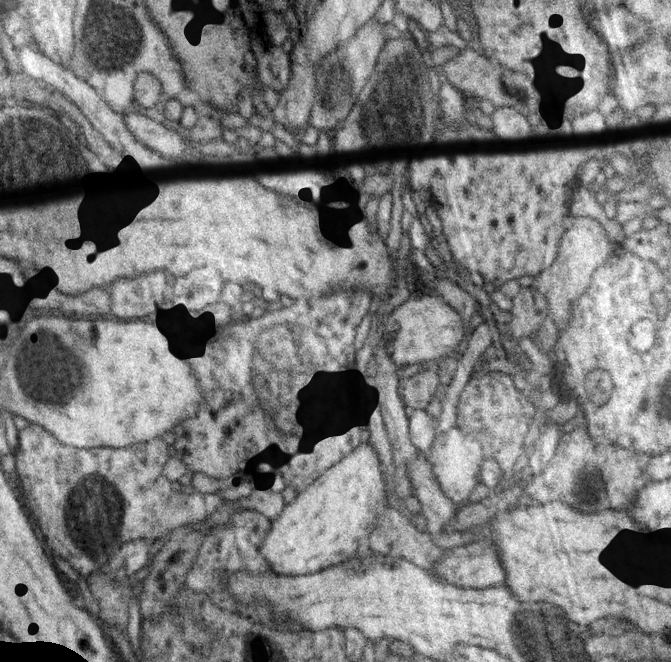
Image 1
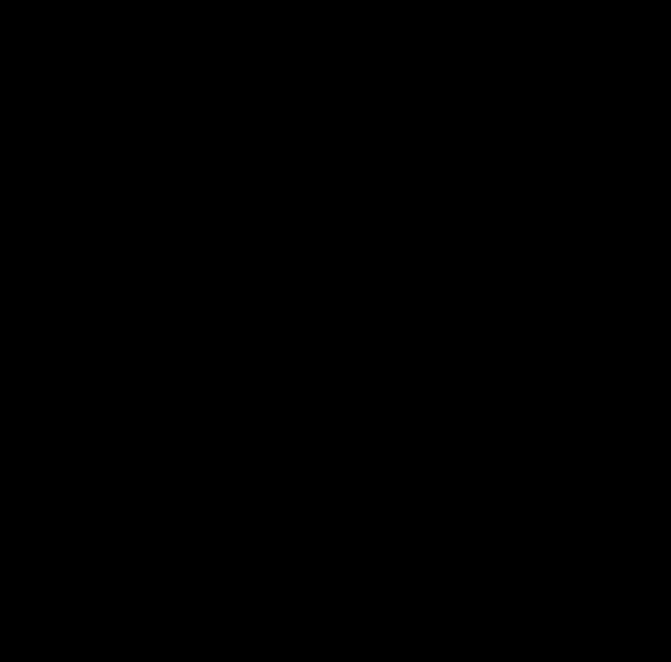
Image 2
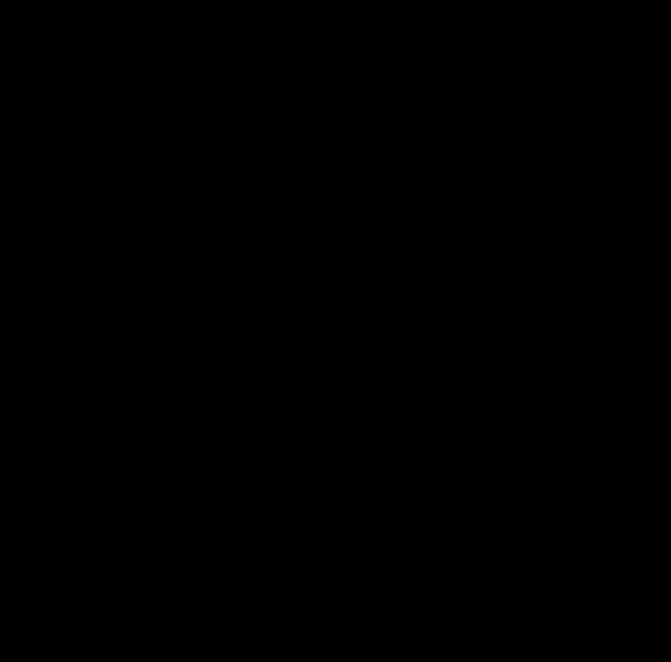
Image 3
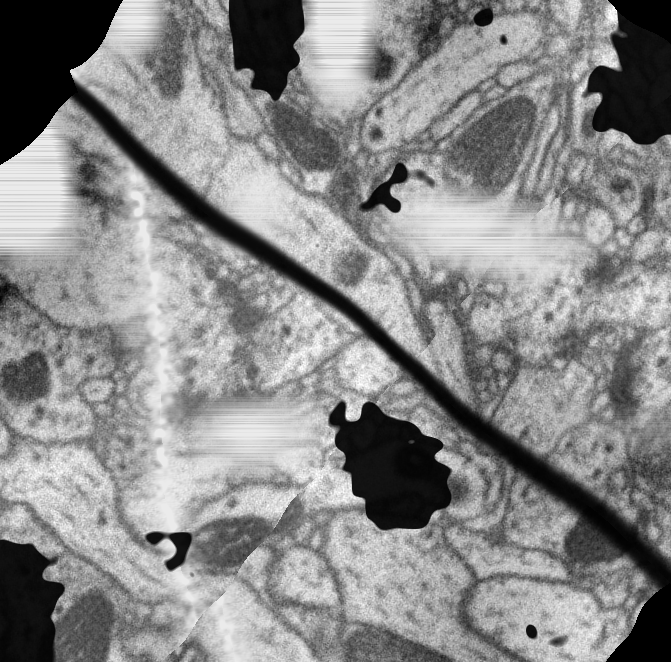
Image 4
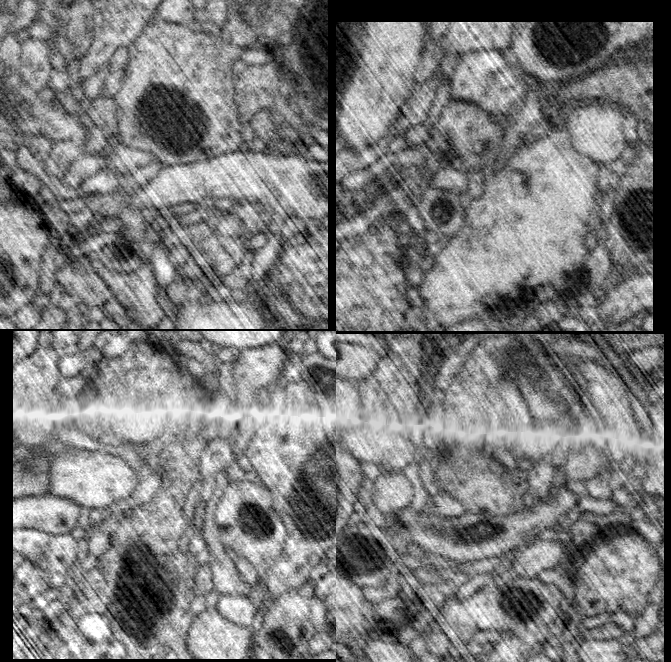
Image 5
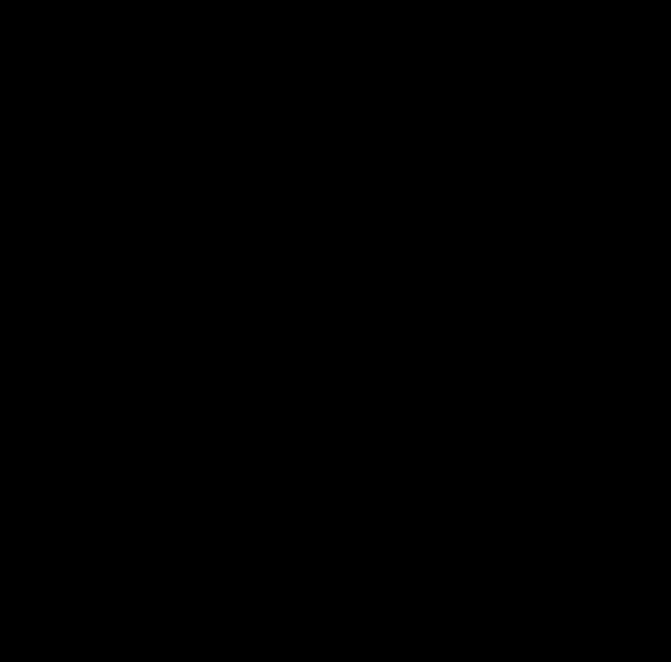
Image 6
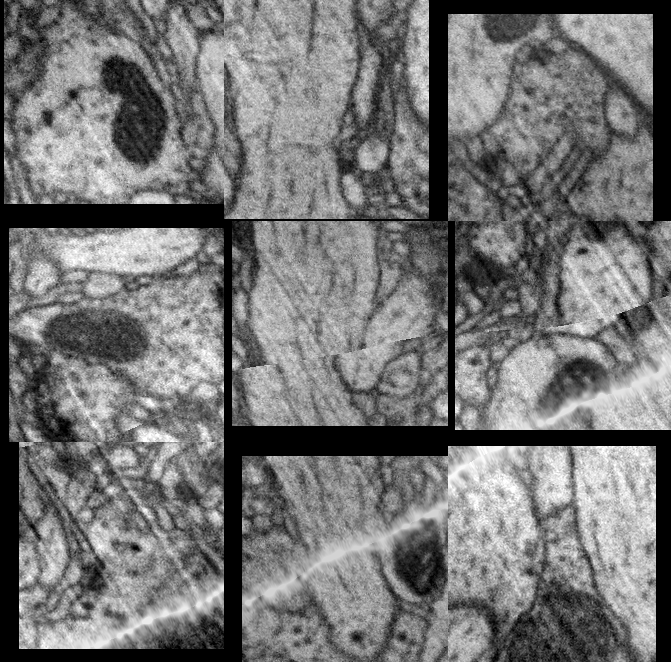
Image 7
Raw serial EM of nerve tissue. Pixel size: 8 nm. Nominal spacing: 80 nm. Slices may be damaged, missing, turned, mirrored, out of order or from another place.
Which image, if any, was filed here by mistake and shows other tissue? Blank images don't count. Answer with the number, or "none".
5

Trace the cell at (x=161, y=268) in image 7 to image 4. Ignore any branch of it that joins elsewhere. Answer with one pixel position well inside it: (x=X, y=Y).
(x=457, y=66)

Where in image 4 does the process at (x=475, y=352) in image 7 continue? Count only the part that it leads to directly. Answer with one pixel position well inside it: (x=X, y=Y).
(x=304, y=462)

